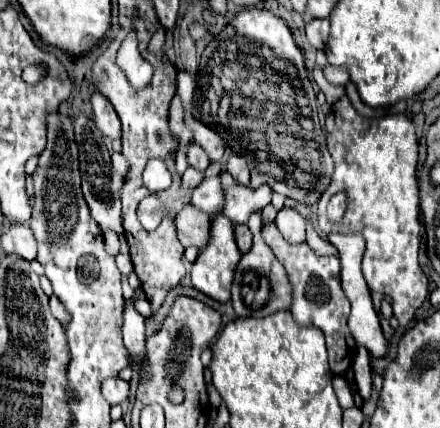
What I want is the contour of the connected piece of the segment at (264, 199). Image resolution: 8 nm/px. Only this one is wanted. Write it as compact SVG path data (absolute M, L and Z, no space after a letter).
M226 171L220 175L222 189L224 189L224 207L222 213L232 221L232 223L246 223L248 215L256 209L264 209L270 203L272 189L268 185L262 185L258 189L238 185Z

